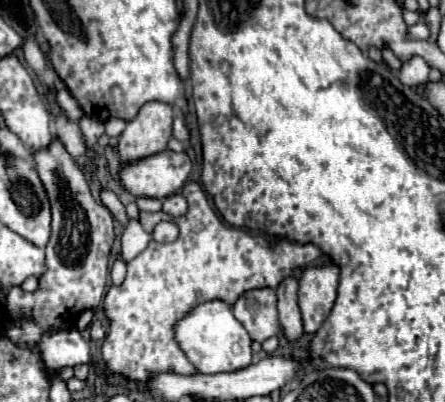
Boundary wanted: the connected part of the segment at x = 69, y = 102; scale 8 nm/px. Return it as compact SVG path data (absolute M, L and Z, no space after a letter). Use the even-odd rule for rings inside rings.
M65 88L57 92L57 100L59 100L59 106L67 112L67 116L71 116L71 120L77 120L77 118L83 116L83 110L79 108L77 100Z

